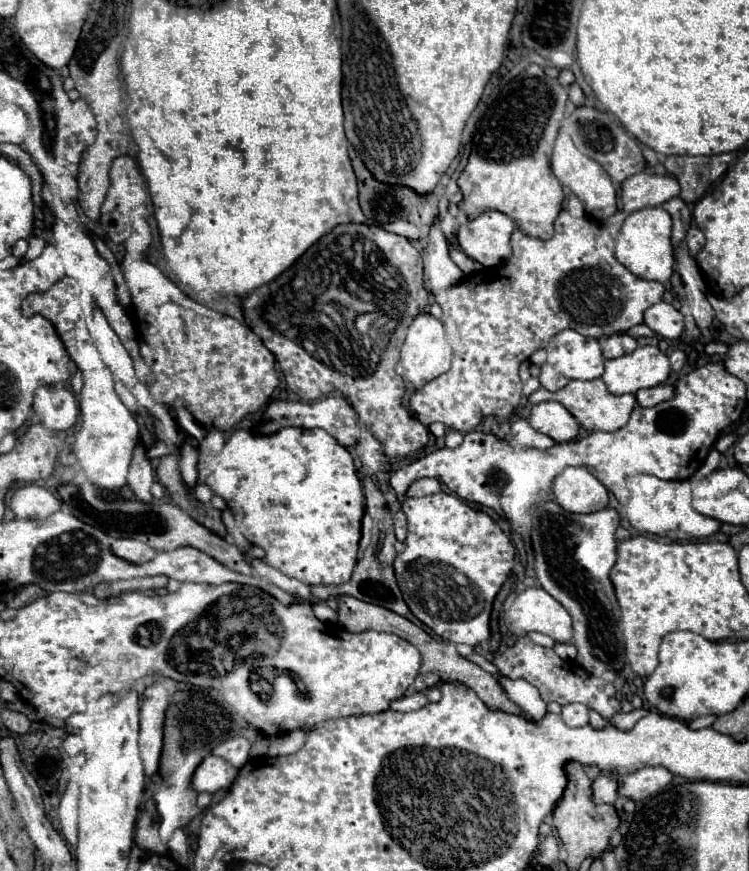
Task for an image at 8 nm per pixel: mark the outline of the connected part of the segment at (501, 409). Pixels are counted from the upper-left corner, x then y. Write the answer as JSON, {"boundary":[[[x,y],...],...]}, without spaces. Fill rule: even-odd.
{"boundary":[[[563,208],[563,210],[559,212],[559,216],[555,218],[555,232],[553,232],[553,236],[551,236],[549,240],[533,238],[533,236],[529,236],[523,228],[515,226],[515,230],[513,230],[513,234],[511,234],[511,256],[509,256],[509,258],[505,260],[505,264],[501,266],[501,276],[497,276],[497,280],[485,280],[485,282],[483,282],[483,280],[481,280],[481,274],[471,274],[471,276],[465,278],[465,282],[461,282],[461,284],[457,284],[457,286],[445,290],[441,296],[439,296],[439,292],[435,294],[437,304],[443,308],[441,322],[443,322],[445,328],[447,328],[447,340],[449,340],[449,344],[453,346],[453,354],[455,354],[455,356],[453,356],[453,364],[451,364],[451,370],[449,370],[449,372],[437,376],[435,380],[429,380],[425,386],[417,388],[417,390],[409,396],[409,412],[411,412],[423,426],[429,426],[431,422],[441,422],[441,424],[445,424],[447,428],[453,428],[453,430],[465,434],[465,432],[473,430],[485,416],[507,416],[507,414],[511,414],[511,412],[519,406],[521,396],[523,396],[523,384],[521,384],[521,380],[519,380],[519,368],[521,368],[521,364],[523,364],[537,348],[547,346],[549,340],[551,340],[553,336],[557,336],[559,332],[571,328],[571,330],[575,330],[575,332],[579,332],[579,334],[583,334],[583,336],[595,336],[595,338],[599,338],[599,336],[605,336],[605,334],[613,334],[613,332],[619,332],[619,330],[627,330],[629,326],[643,322],[643,320],[641,320],[643,310],[649,308],[651,304],[655,304],[655,302],[661,300],[661,296],[663,296],[663,292],[665,292],[665,286],[659,284],[659,282],[649,282],[649,280],[641,280],[641,278],[633,276],[625,266],[621,266],[621,264],[613,258],[613,246],[615,246],[615,240],[613,240],[613,236],[611,236],[611,232],[603,226],[603,222],[597,222],[597,220],[593,220],[593,218],[587,218],[587,216],[575,218],[575,216],[571,216],[569,210],[565,210],[565,208]]]}

